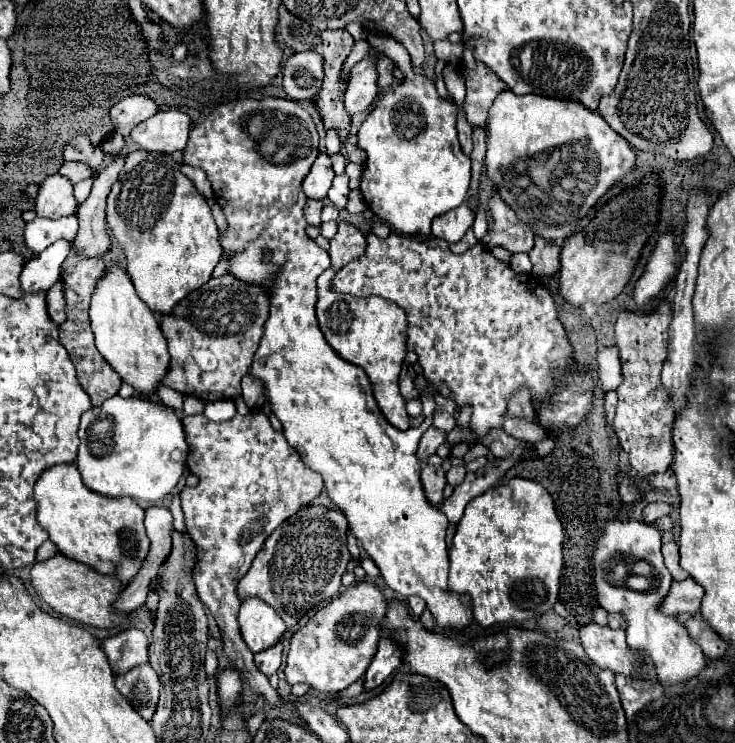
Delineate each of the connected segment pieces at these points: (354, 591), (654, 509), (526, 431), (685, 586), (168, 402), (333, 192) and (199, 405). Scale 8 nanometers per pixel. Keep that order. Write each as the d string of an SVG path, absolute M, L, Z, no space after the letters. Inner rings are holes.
M364 581L348 587L292 635L286 657L286 681L310 683L320 693L336 693L362 679L380 639L380 623L386 615L386 597L380 587Z
M648 503L642 511L642 519L650 525L654 525L660 517L666 517L666 515L672 515L674 507L668 505L668 503Z
M508 413L504 417L502 429L506 429L508 435L512 435L512 437L516 437L520 441L540 441L544 437L544 429L540 429L538 425L528 423L524 419L516 419L516 417L508 415Z
M694 579L674 581L672 589L662 603L662 613L680 615L680 613L696 613L700 609L700 601L704 597L704 587Z
M162 384L158 387L156 395L158 398L161 398L160 401L164 405L175 409L177 412L182 412L184 396L181 393Z
M338 175L334 177L334 183L328 191L328 199L334 207L338 209L344 209L346 203L348 203L348 193L350 193L350 187L348 187L348 175Z
M186 395L184 397L184 415L196 415L196 413L202 413L204 411L204 401L198 399L198 397L190 397Z

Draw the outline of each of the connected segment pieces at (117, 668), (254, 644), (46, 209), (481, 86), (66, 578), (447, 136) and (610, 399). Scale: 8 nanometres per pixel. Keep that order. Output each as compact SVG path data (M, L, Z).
M126 629L100 643L108 663L116 675L128 673L132 667L148 661L148 641L140 629Z
M246 597L240 605L238 623L242 637L252 653L268 649L282 639L286 625L278 613L258 597Z
M50 175L40 185L40 193L34 203L38 217L60 219L76 211L76 199L72 195L72 183L62 175Z
M464 45L464 55L460 61L460 73L466 79L466 101L464 111L466 119L472 127L486 127L488 109L498 97L498 93L506 91L502 79L498 79L484 63L474 59L474 53L468 45Z
M54 555L48 561L34 563L30 577L32 577L32 587L38 593L38 597L56 613L68 619L80 621L90 627L102 627L102 629L112 629L116 625L128 623L128 615L116 615L112 611L112 603L120 597L124 589L116 577L94 573L88 565L80 565L62 555Z
M412 69L402 71L404 81L396 89L382 93L358 129L358 147L368 155L360 191L370 211L392 225L402 235L430 235L430 223L434 217L452 211L466 201L470 185L470 159L462 153L456 135L458 107L450 99L442 99L434 87L434 81Z
M610 391L610 393L604 395L604 413L606 413L608 425L612 425L612 421L614 421L614 415L616 415L616 403L618 403L616 391Z

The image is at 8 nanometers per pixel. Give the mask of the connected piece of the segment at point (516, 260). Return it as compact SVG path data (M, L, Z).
M526 253L513 254L509 265L518 274L530 274L532 270L532 263Z

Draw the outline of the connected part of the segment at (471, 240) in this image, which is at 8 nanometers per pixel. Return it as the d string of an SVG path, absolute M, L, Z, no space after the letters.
M468 229L466 235L464 235L458 243L452 243L452 245L450 245L450 251L452 251L452 253L464 253L464 251L468 251L470 247L474 247L476 243L478 243L478 239L474 237L472 229Z

